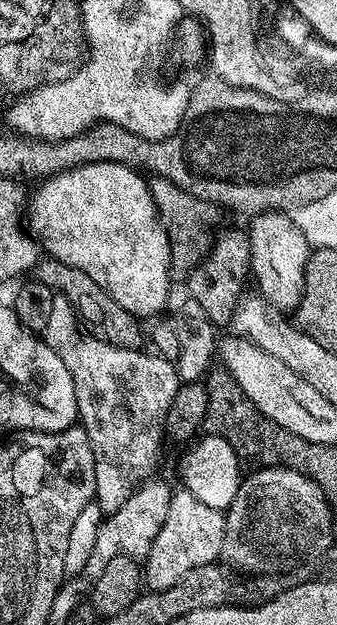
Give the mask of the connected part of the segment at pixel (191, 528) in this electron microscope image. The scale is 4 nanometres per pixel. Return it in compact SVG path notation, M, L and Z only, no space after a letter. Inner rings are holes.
M174 491L167 510L167 518L163 522L148 556L143 560L144 587L156 590L175 586L175 582L179 582L179 578L183 578L183 574L187 574L187 570L195 570L195 566L218 563L223 550L224 529L224 511L205 506L189 491Z

